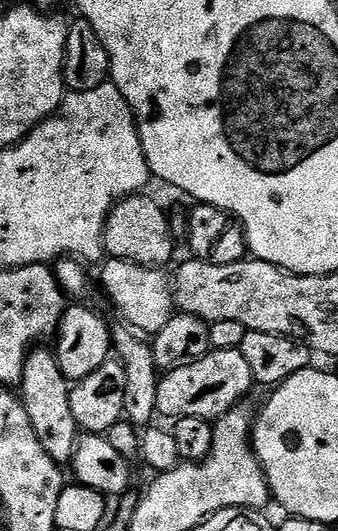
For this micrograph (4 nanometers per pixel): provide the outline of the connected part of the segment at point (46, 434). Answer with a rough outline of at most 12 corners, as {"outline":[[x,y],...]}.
{"outline":[[45,344],[30,354],[19,397],[58,464],[79,437],[71,383]]}

